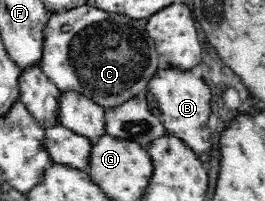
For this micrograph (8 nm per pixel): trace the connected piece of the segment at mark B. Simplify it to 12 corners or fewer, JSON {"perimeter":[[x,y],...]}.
{"perimeter":[[159,67],[142,97],[167,132],[210,148],[210,87]]}

